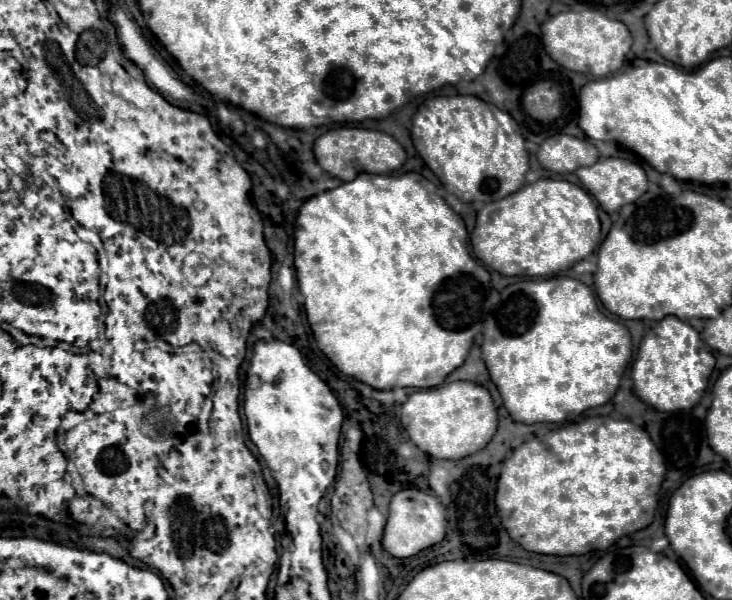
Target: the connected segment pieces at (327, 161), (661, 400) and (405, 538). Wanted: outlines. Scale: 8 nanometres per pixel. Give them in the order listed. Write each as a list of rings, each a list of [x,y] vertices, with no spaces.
[[[367,128],[329,130],[315,140],[313,152],[315,152],[315,158],[317,158],[319,166],[327,174],[331,174],[331,176],[335,176],[343,182],[353,180],[361,172],[389,174],[393,170],[399,170],[403,166],[405,158],[407,158],[405,150],[401,148],[401,144],[393,136],[389,136],[385,132],[379,132],[379,130],[367,130]]]
[[[665,316],[655,328],[651,328],[641,340],[637,358],[631,368],[631,378],[635,384],[635,394],[651,404],[659,412],[675,412],[675,410],[691,410],[701,400],[711,370],[715,366],[715,358],[711,350],[703,344],[697,330],[679,320],[677,316]]]
[[[407,488],[397,492],[391,500],[389,518],[387,518],[381,542],[391,556],[409,558],[433,544],[439,544],[445,538],[445,526],[447,526],[445,508],[441,506],[441,502],[431,494],[425,494],[415,488]]]

